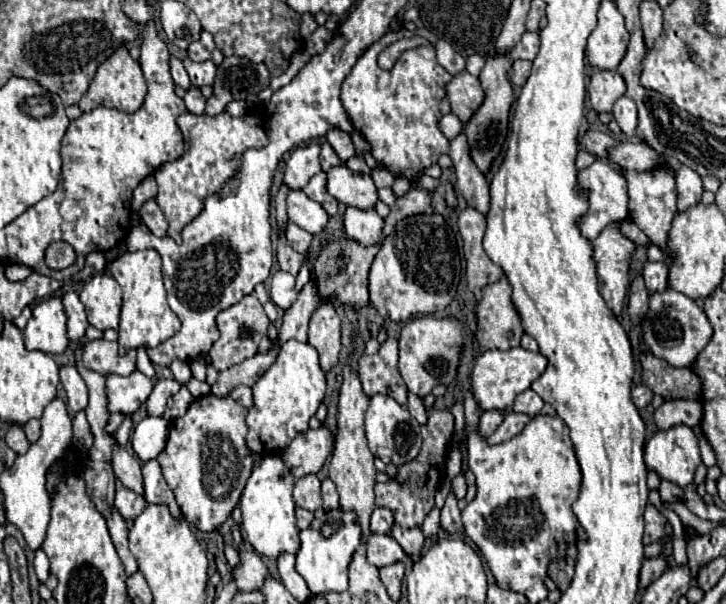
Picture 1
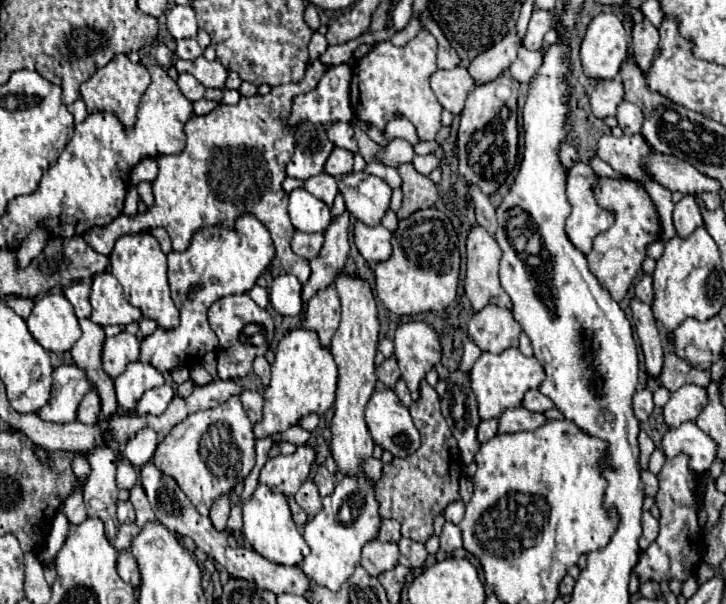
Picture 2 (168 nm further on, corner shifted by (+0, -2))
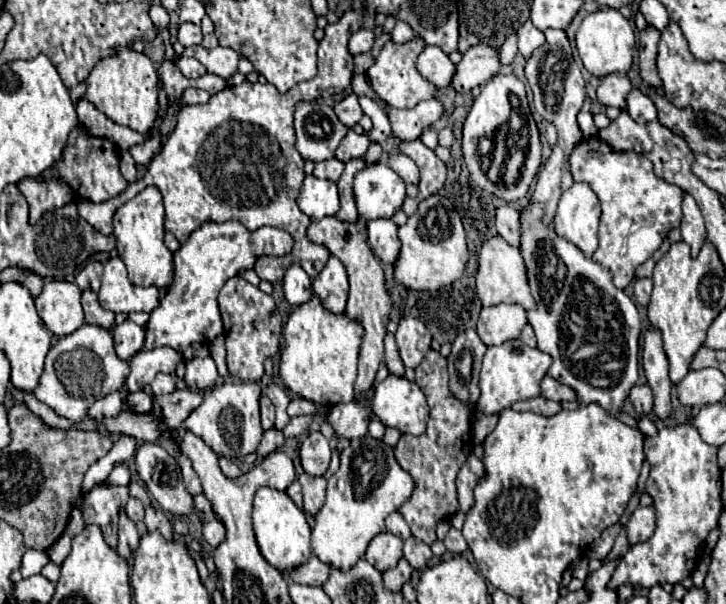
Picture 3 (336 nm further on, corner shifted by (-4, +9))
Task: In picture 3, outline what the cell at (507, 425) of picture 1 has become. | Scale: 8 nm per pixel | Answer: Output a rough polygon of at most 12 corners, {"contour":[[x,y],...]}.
{"contour":[[543,397],[515,401],[513,411],[555,415],[561,405]]}

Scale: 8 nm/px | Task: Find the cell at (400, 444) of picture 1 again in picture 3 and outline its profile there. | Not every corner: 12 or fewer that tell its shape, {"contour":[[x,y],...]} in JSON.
{"contour":[[389,375],[373,415],[403,435],[425,433],[429,407],[415,383]]}

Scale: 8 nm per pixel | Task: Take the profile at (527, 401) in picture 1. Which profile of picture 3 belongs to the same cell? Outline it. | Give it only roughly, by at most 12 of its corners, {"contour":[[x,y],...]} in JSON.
{"contour":[[549,375],[541,381],[541,397],[575,401],[575,393]]}

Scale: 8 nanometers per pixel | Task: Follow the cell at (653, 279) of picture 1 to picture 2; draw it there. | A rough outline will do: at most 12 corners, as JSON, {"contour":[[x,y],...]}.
{"contour":[[643,276],[635,286],[635,298],[653,302],[653,278]]}

